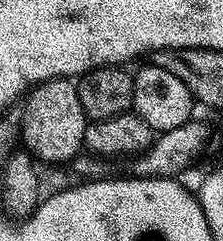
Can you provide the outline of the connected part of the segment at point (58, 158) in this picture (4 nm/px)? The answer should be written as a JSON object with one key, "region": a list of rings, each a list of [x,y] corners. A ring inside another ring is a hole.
{"region":[[[70,78],[45,80],[43,84],[37,85],[25,100],[26,105],[23,106],[22,118],[20,117],[21,143],[25,151],[39,161],[47,160],[50,164],[73,161],[74,157],[83,151],[88,123],[75,81]]]}

